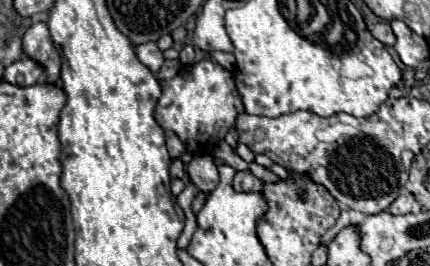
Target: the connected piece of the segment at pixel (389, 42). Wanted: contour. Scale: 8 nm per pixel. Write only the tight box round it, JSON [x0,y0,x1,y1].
[372,22,396,46]

